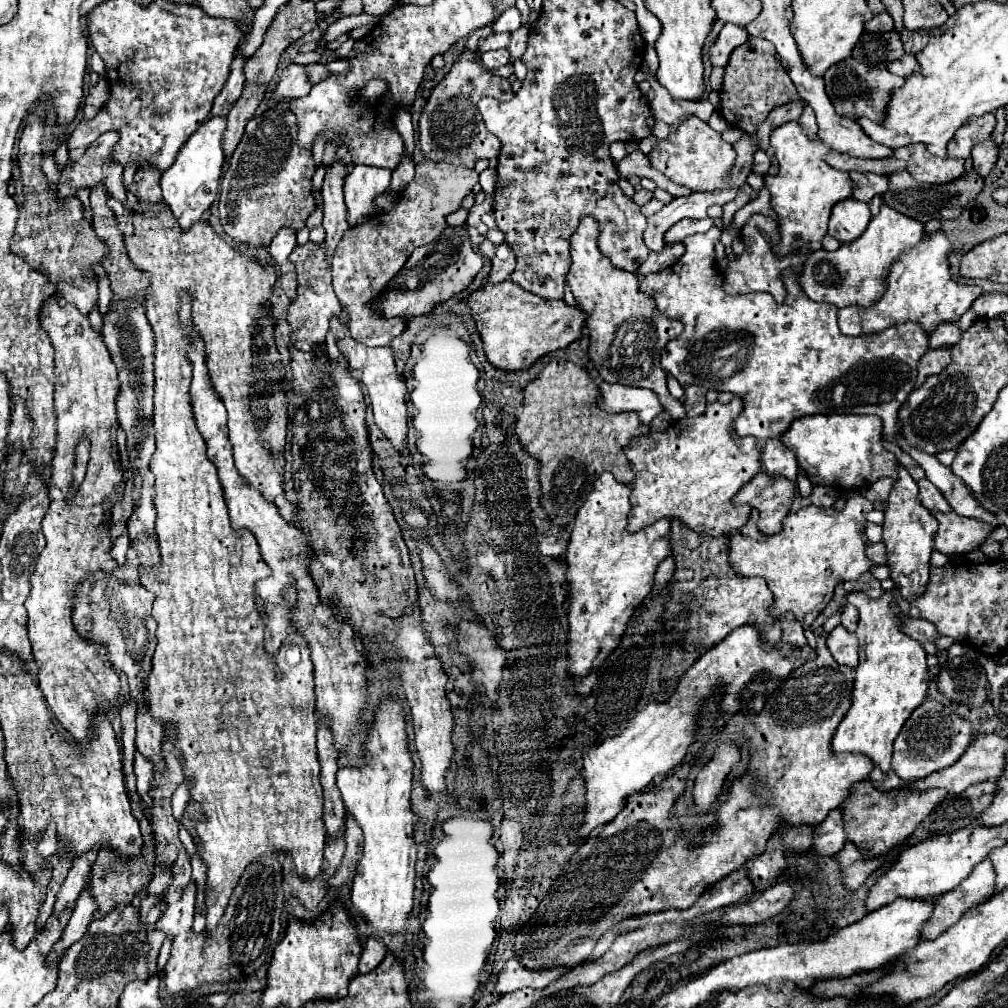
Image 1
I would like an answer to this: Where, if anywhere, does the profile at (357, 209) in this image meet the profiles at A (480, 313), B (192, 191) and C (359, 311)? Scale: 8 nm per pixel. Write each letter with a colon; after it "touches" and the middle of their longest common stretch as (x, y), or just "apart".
A: apart
B: apart
C: touches (364, 221)

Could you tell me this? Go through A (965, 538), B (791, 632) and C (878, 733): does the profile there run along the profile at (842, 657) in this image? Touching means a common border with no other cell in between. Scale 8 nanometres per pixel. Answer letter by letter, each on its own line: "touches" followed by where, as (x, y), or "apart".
A: apart
B: apart
C: touches (858, 649)

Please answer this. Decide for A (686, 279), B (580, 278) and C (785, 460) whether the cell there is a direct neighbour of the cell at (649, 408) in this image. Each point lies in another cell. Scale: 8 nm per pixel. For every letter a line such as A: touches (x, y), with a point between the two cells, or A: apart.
A: apart
B: touches (639, 387)
C: apart

